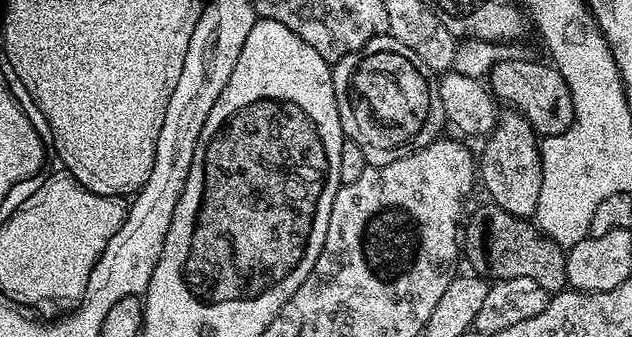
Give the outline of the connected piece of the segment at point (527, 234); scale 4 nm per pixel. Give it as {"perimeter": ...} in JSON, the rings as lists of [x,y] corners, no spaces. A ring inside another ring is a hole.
{"perimeter":[[[488,201],[485,203],[485,207],[474,208],[472,216],[470,216],[470,211],[462,227],[462,255],[465,260],[468,258],[468,263],[472,266],[469,268],[481,277],[491,276],[496,281],[516,277],[530,277],[546,292],[555,293],[565,290],[568,281],[566,277],[565,248],[560,247],[551,237],[545,235],[536,226],[535,222],[514,217],[494,202]]]}

